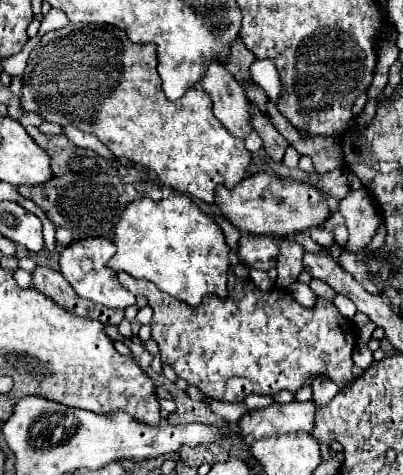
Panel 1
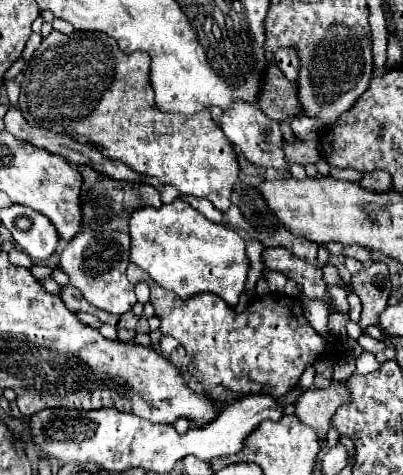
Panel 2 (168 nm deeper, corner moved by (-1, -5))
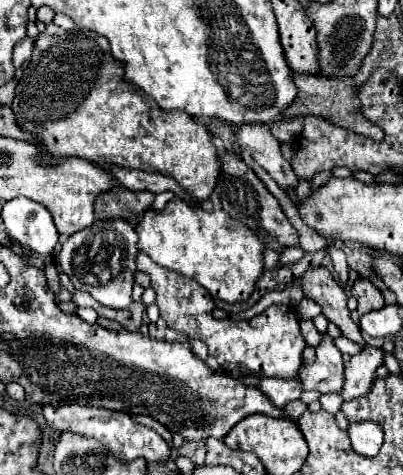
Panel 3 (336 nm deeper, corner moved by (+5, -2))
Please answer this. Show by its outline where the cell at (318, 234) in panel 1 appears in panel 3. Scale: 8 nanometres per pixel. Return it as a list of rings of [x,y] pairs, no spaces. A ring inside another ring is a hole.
[[[310,267],[302,275],[302,291],[306,299],[316,301],[322,307],[322,313],[330,323],[336,323],[344,337],[364,345],[360,329],[350,319],[350,311],[346,307],[346,293],[334,281],[332,273],[326,267]]]

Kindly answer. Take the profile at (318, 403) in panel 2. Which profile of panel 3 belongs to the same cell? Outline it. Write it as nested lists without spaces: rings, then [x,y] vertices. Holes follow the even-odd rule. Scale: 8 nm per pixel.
[[[366,347],[364,353],[354,355],[346,367],[344,367],[344,385],[338,391],[342,399],[356,399],[368,393],[374,377],[376,377],[376,367],[382,365],[382,349]]]

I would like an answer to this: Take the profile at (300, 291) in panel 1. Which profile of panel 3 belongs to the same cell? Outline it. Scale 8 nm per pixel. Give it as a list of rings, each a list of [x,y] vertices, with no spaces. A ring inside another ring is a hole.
[[[322,333],[322,341],[316,347],[316,363],[300,367],[300,385],[302,391],[320,391],[336,393],[344,381],[344,361],[342,353],[336,349],[334,339],[328,333]]]

